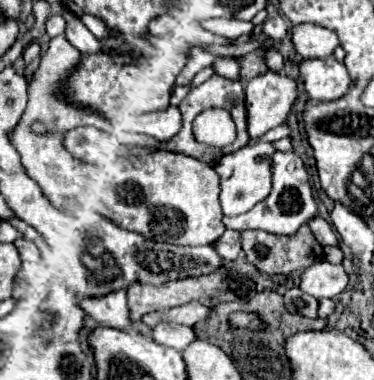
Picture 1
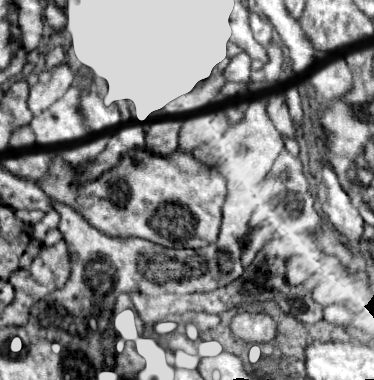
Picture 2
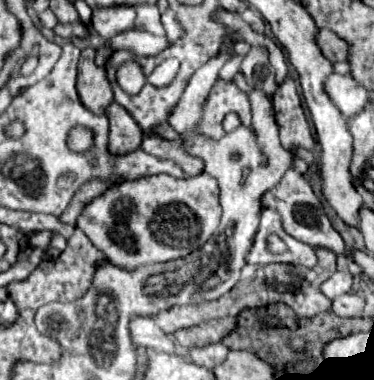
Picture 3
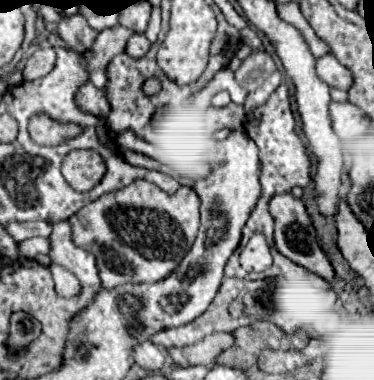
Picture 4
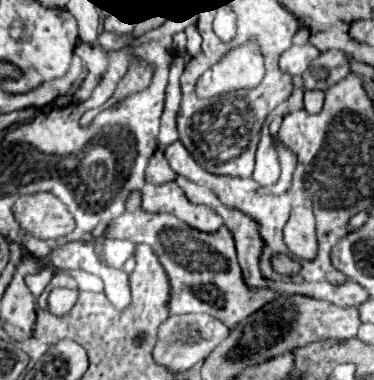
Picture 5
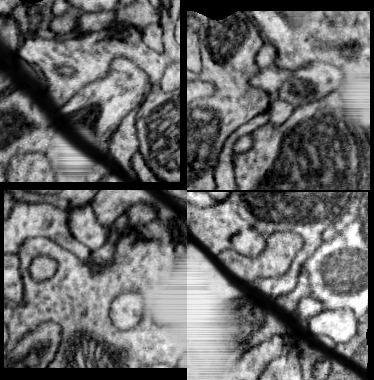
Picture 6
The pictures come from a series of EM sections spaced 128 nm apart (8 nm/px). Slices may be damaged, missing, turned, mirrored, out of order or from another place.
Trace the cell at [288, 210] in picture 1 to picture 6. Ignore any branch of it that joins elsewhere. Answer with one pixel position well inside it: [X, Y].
[342, 273]

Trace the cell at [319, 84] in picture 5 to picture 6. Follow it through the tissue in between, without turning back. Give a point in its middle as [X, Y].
[309, 85]

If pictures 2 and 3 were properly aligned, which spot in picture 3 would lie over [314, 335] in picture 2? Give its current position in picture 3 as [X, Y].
[316, 324]

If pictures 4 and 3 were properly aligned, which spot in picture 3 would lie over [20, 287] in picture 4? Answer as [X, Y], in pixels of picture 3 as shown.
[44, 284]

